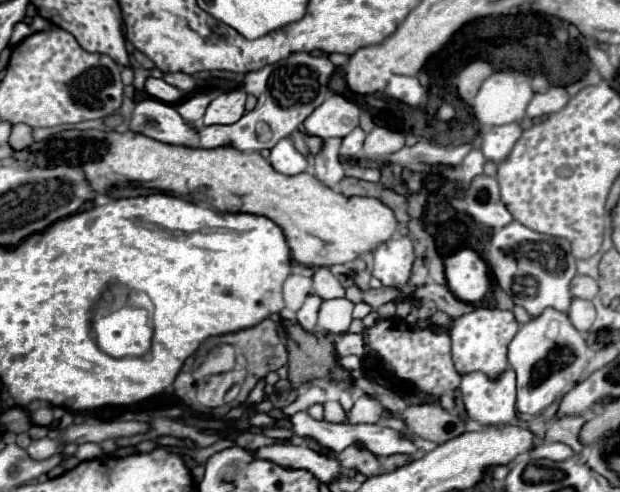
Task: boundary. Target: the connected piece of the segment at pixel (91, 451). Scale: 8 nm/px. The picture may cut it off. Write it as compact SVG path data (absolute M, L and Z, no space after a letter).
M84 443L84 445L78 447L78 453L76 453L76 457L78 457L80 461L96 459L96 457L100 457L100 455L102 455L102 449L100 449L100 445L96 445L96 443Z

